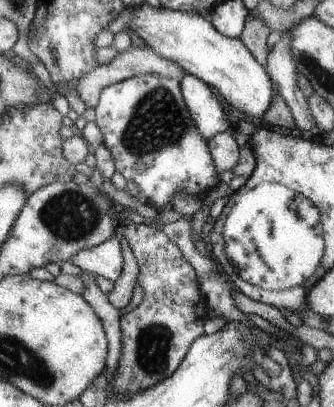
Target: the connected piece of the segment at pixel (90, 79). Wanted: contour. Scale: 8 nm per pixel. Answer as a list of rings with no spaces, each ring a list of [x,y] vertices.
[[[145,44],[144,48],[128,48],[124,52],[119,52],[111,63],[100,65],[92,72],[80,77],[77,83],[77,91],[80,98],[86,103],[87,108],[96,108],[98,98],[103,88],[108,85],[119,83],[120,81],[129,79],[130,77],[137,77],[138,75],[158,75],[161,77],[183,77],[185,71],[182,70],[176,63],[162,58],[157,55],[150,47]]]

